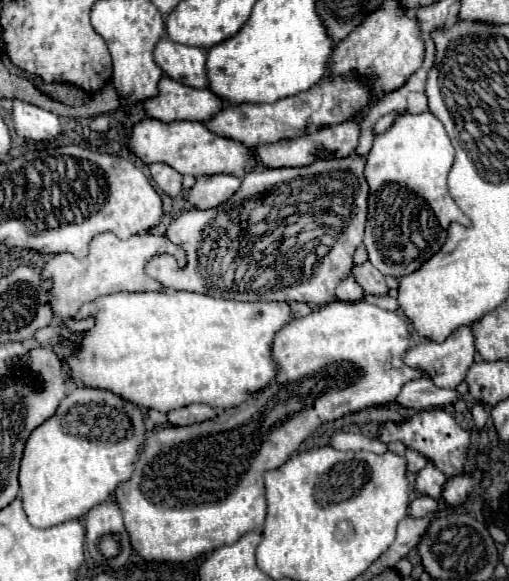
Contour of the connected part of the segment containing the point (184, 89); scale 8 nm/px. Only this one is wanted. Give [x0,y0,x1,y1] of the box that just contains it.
[143,77,221,121]

